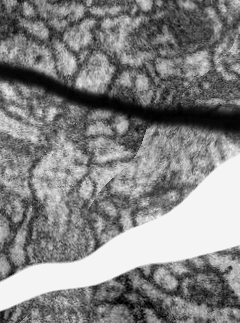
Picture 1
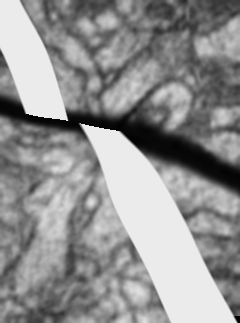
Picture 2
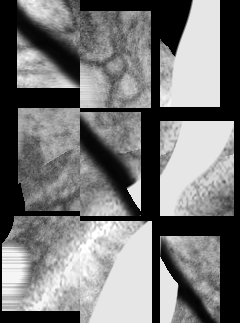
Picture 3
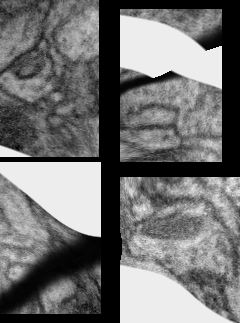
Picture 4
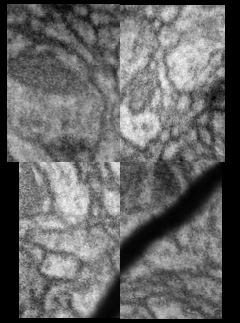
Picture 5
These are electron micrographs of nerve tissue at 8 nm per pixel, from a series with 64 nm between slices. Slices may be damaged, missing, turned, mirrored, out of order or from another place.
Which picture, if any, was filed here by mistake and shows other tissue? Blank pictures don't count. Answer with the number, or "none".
none

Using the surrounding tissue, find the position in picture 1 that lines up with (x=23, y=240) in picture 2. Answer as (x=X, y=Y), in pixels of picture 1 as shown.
(x=28, y=203)

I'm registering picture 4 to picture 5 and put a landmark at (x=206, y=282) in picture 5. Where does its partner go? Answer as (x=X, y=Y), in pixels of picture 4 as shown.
(x=196, y=153)

